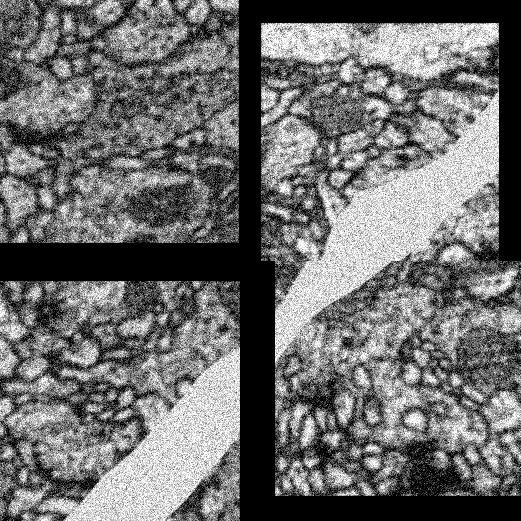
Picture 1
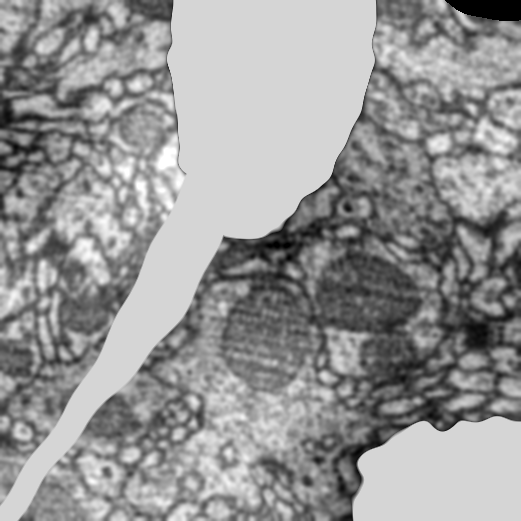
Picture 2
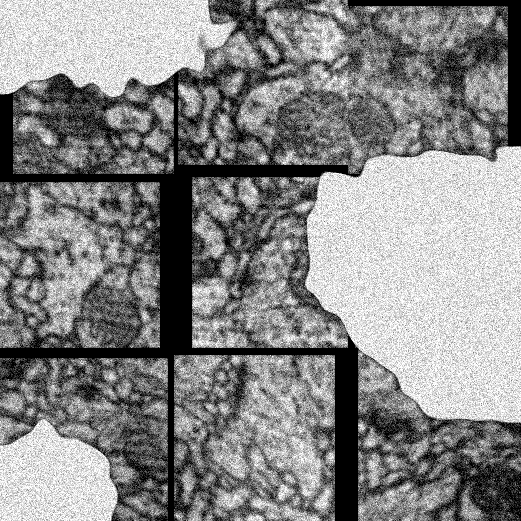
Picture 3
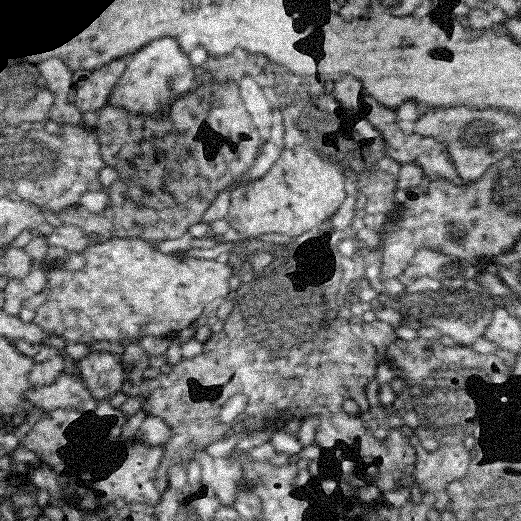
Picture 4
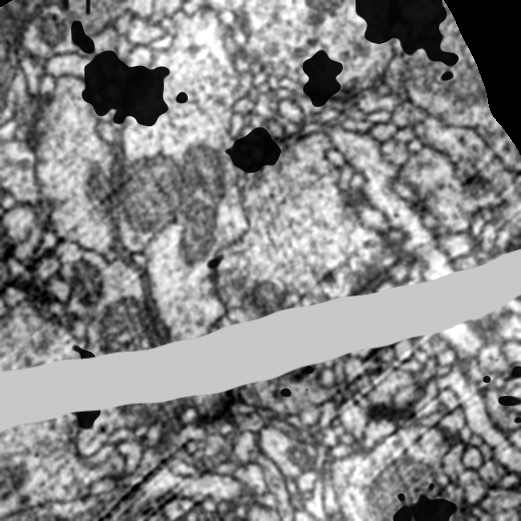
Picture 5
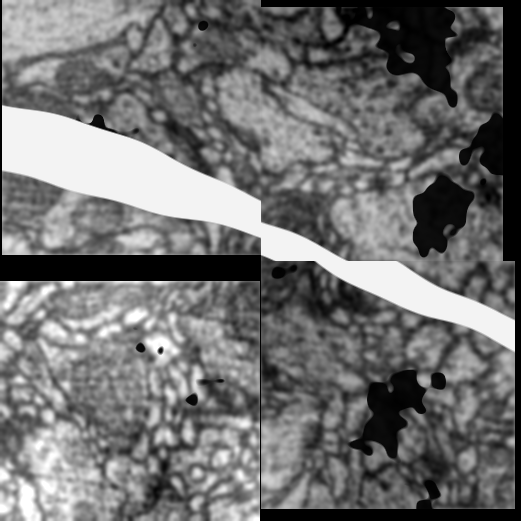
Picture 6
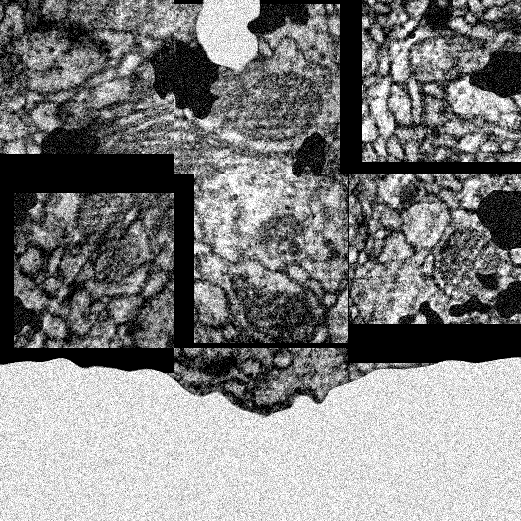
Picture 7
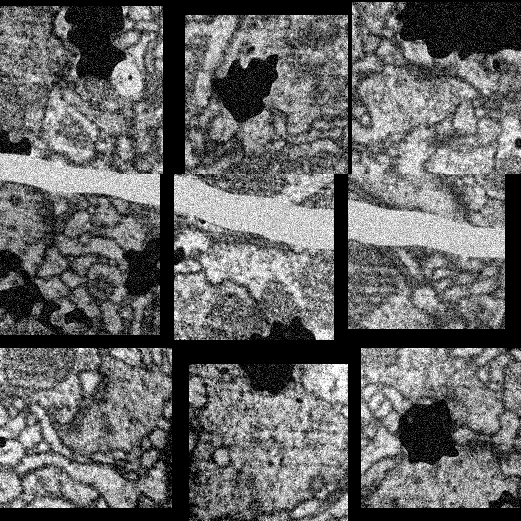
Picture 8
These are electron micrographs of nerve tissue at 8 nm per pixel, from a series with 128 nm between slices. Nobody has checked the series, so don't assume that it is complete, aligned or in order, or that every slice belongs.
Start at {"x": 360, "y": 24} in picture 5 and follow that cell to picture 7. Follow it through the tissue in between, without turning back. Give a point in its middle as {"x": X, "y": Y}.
{"x": 255, "y": 208}

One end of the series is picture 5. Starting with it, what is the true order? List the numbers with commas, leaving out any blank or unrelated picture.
5, 8, 7, 3, 2, 1, 4, 6

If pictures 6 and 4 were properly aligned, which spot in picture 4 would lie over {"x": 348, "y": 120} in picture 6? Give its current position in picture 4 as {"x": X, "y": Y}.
{"x": 213, "y": 187}

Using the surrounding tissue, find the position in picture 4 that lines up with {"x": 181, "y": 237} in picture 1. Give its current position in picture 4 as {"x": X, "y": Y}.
{"x": 204, "y": 313}

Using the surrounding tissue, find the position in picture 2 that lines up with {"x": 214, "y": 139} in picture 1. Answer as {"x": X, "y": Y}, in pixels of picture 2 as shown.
{"x": 323, "y": 202}

